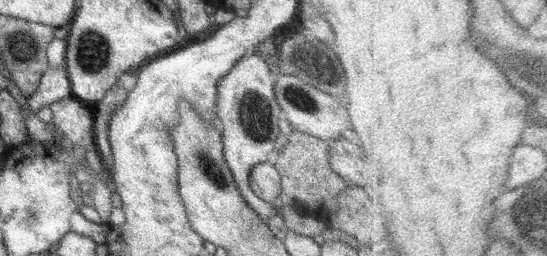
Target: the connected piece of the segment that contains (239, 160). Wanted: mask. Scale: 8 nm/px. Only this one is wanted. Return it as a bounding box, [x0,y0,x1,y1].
[217,52,280,222]

